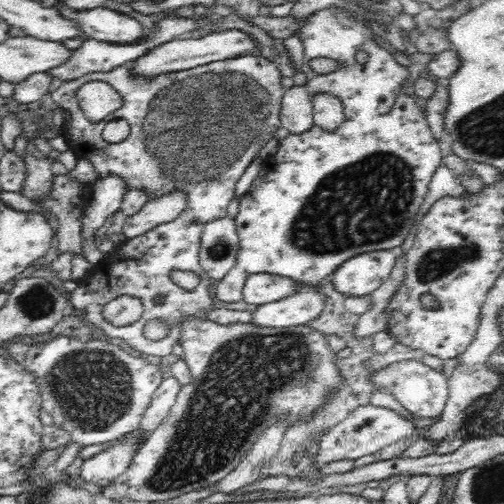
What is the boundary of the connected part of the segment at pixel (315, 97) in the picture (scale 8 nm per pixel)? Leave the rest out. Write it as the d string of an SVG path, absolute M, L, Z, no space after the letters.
M322 89L311 95L314 124L328 130L338 128L346 120L346 105L333 91Z

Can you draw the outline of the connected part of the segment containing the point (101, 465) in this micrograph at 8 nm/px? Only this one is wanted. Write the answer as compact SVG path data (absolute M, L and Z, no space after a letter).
M138 427L108 443L100 452L86 460L80 474L82 481L96 482L110 490L110 484L129 467L146 441L146 431Z

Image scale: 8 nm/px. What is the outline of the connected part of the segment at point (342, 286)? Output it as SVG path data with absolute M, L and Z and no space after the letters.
M395 250L359 254L335 270L333 284L345 296L367 297L388 280L396 260Z

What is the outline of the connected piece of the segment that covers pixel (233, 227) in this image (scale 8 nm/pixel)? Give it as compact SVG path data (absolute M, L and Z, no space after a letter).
M227 213L207 220L199 238L199 263L210 280L220 281L237 265L242 248L237 218Z

